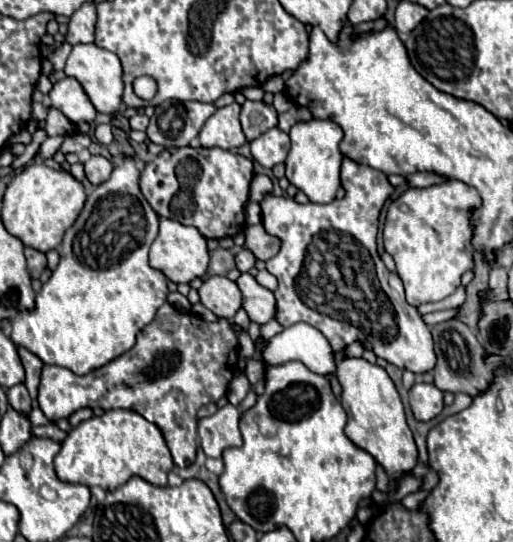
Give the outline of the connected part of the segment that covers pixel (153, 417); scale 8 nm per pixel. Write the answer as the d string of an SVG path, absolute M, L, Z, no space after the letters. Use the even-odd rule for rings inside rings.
M165 303L155 319L141 329L137 343L131 351L113 359L111 363L87 373L75 375L73 371L57 365L45 365L39 383L39 407L51 423L67 419L77 409L129 409L143 415L147 421L157 423L161 429L173 461L177 467L187 467L195 461L197 453L197 411L199 407L219 401L237 367L237 337L227 319L203 331L193 329L191 315L179 313L173 305ZM167 359L167 361L163 361ZM153 363L159 375L153 375ZM163 373L163 375L161 375Z

